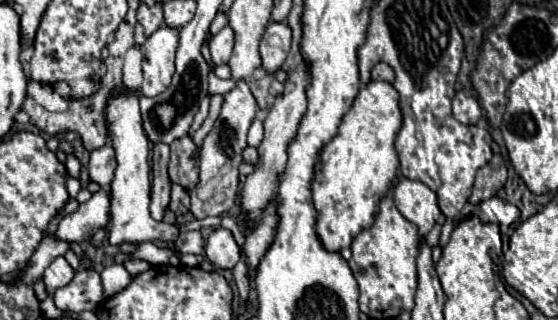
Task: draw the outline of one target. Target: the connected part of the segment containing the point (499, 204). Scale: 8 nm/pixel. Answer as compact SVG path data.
M494 196L479 204L476 214L483 223L497 223L510 226L512 223L520 220L518 208L498 196Z

